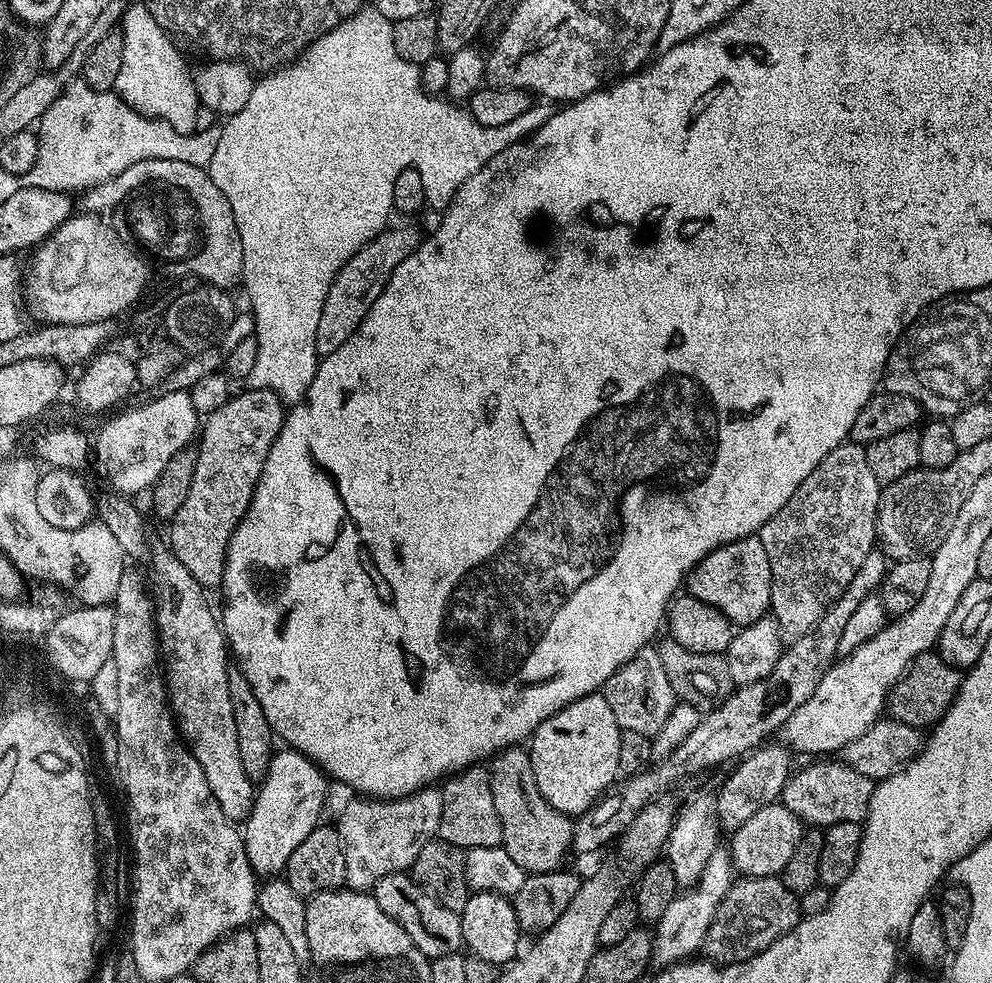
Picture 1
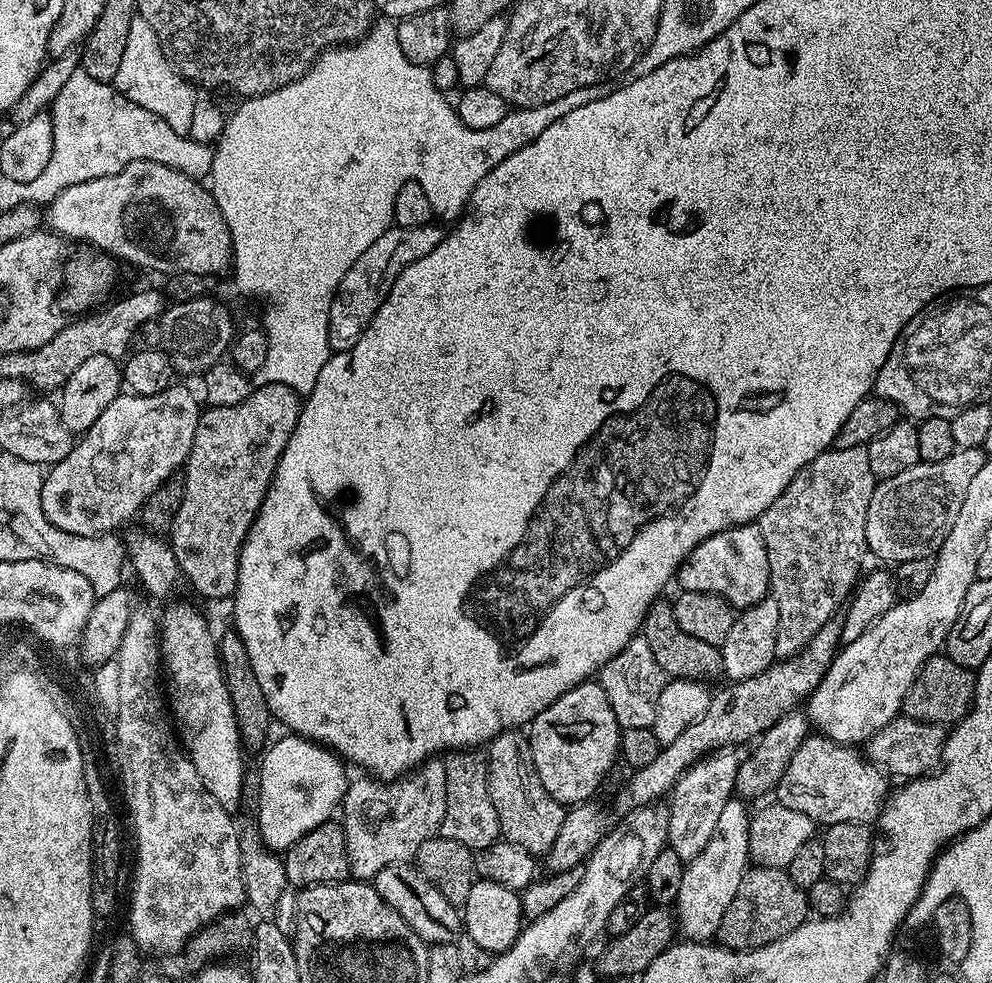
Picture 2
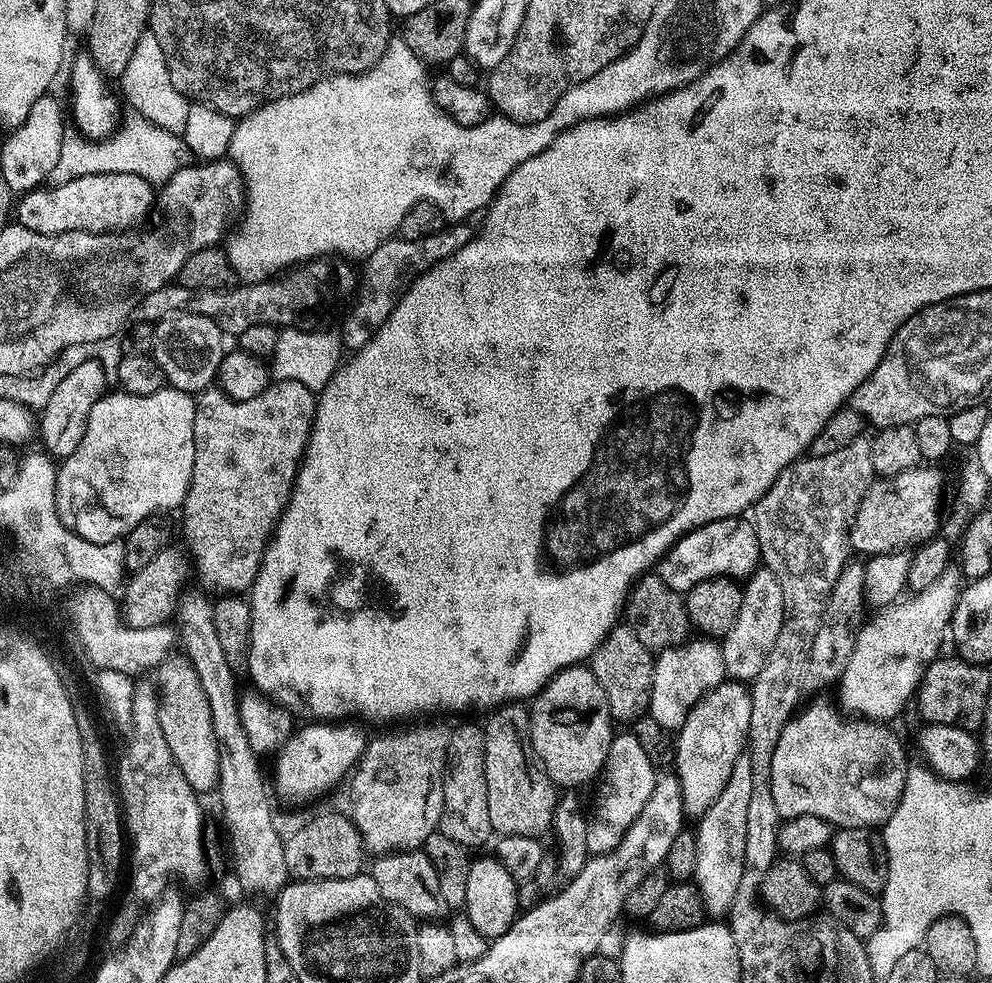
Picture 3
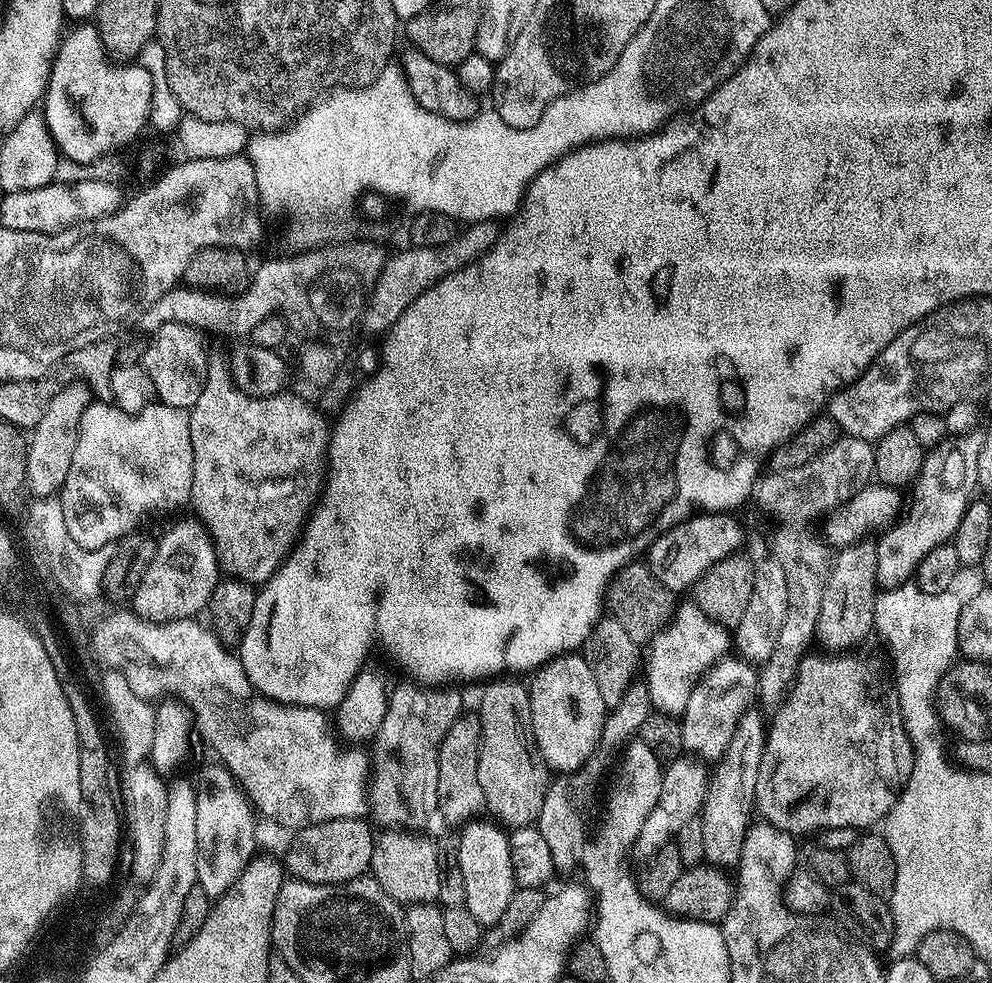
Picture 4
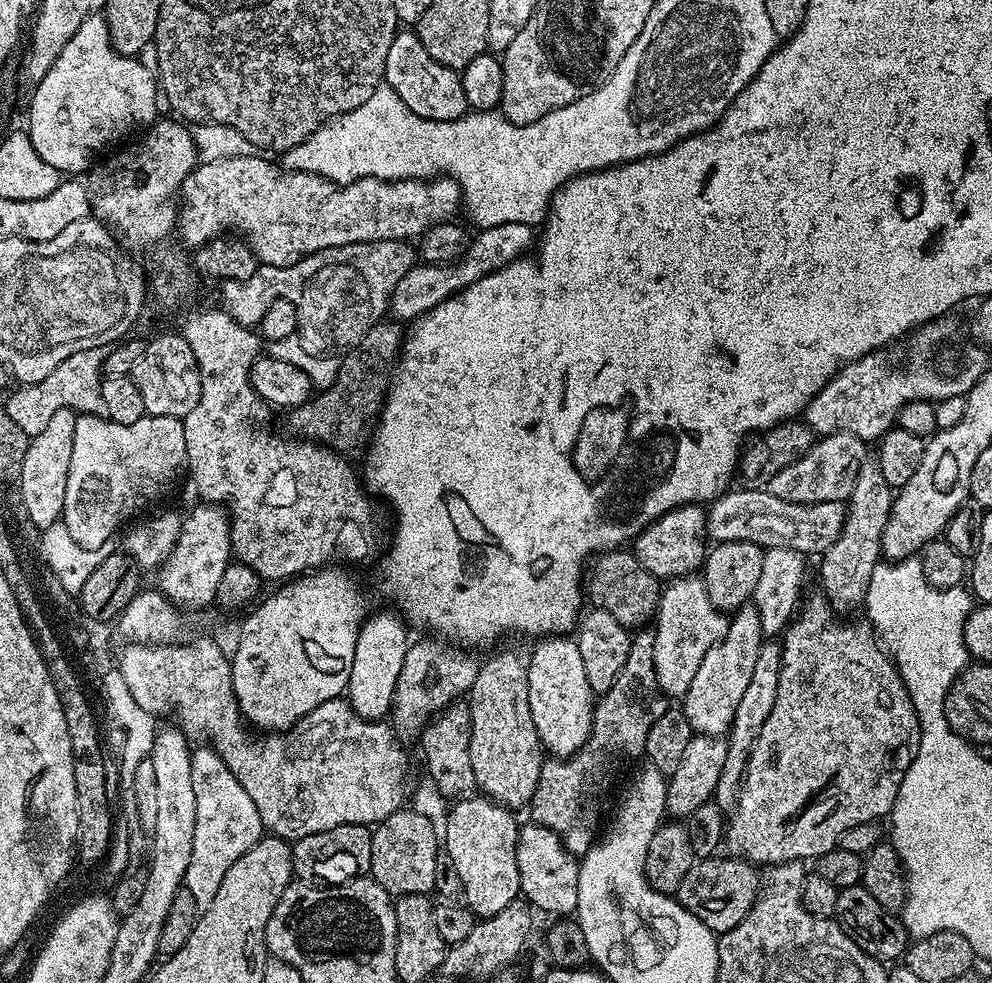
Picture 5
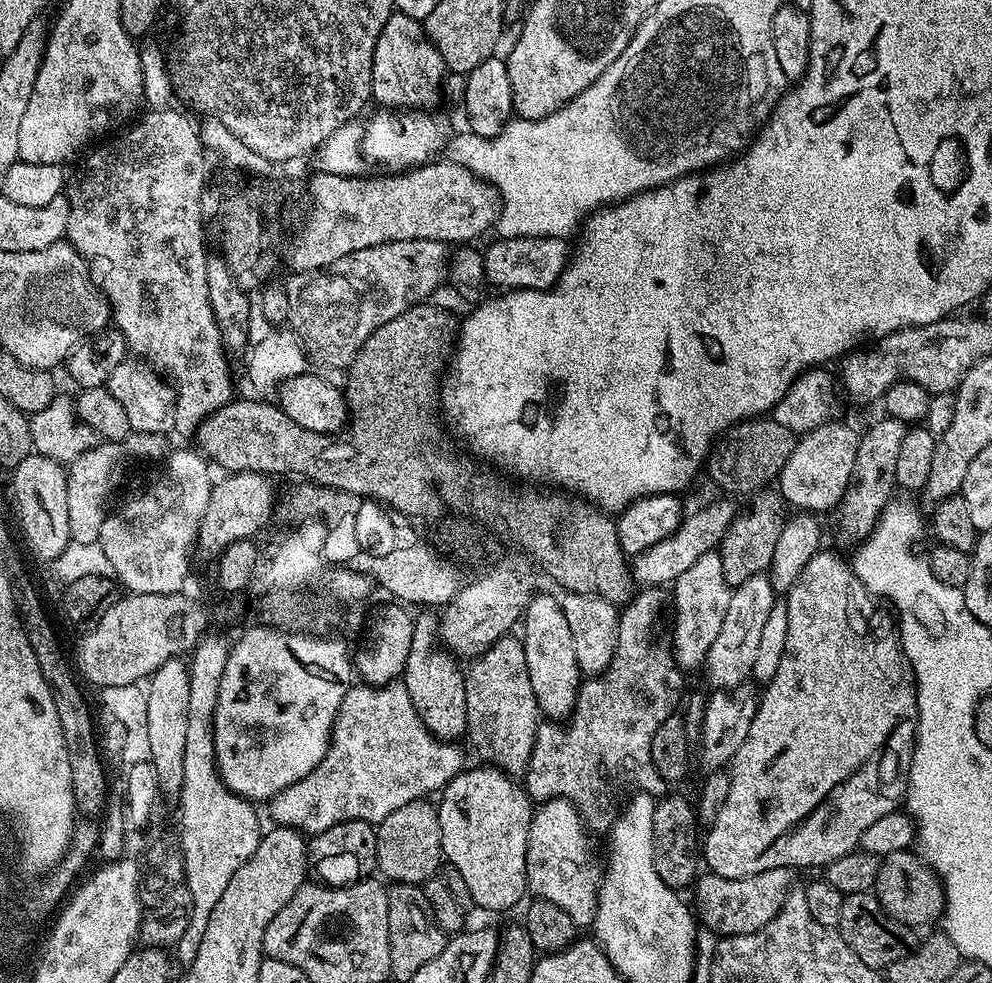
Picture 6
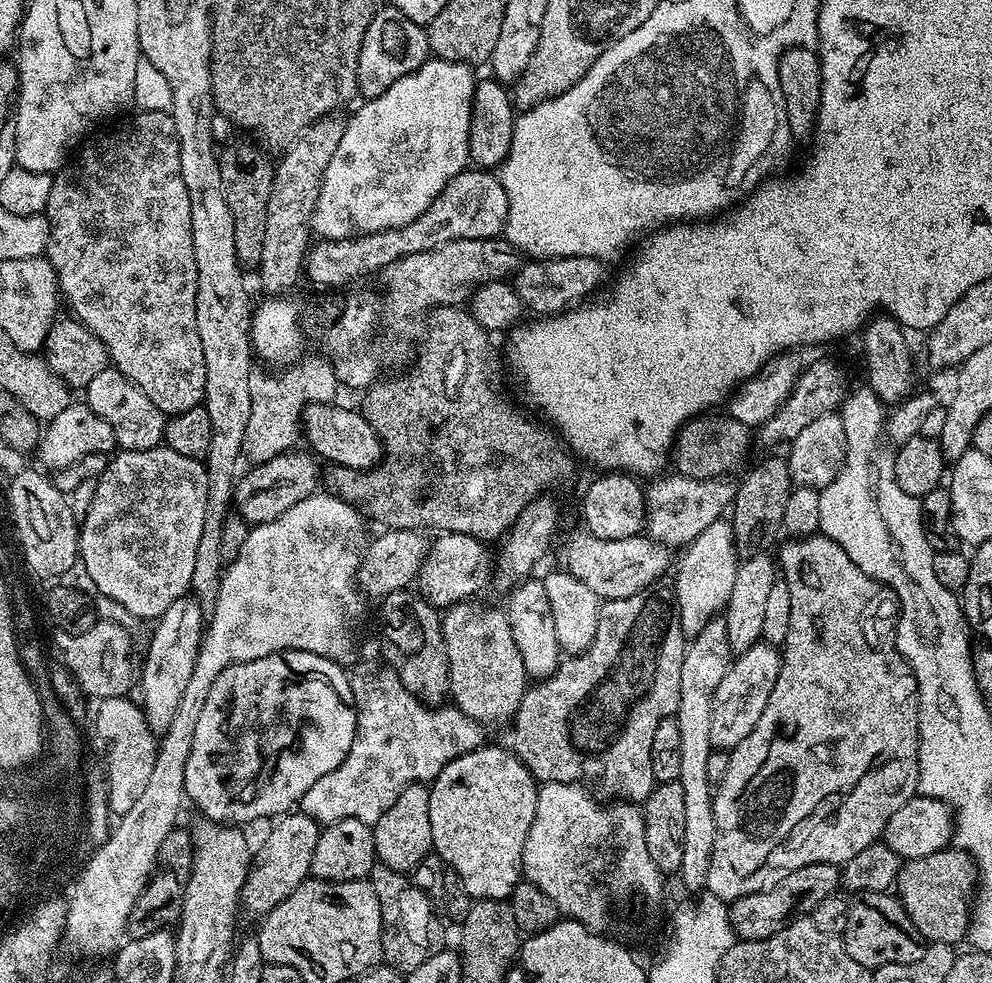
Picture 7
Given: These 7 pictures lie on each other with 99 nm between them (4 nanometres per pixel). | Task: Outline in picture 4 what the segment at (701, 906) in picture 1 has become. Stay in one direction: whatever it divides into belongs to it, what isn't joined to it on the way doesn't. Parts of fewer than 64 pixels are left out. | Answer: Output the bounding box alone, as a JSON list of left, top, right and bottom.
[702,710,766,870]

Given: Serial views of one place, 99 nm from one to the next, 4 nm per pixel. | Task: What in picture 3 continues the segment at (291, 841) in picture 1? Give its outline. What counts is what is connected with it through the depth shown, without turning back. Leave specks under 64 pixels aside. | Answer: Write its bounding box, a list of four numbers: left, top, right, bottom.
[272,722,367,802]

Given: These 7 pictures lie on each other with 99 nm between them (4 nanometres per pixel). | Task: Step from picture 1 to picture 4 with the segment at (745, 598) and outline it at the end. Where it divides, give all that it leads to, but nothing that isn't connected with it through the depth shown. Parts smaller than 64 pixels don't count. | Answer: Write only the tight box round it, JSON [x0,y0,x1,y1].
[646,512,744,594]

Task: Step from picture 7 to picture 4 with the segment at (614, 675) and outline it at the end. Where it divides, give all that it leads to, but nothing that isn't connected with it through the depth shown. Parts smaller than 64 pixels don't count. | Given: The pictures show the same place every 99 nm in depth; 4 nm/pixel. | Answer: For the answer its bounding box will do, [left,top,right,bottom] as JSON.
[535,682,654,876]

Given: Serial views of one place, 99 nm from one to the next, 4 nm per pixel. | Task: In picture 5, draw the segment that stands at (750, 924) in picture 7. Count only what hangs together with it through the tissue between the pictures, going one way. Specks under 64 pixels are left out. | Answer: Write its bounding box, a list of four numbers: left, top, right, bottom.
[674,858,762,933]

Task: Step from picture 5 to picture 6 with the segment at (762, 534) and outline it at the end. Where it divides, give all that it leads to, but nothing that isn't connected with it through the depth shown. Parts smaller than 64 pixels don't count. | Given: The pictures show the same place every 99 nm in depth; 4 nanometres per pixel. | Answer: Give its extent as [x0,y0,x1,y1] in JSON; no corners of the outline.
[630,499,738,586]

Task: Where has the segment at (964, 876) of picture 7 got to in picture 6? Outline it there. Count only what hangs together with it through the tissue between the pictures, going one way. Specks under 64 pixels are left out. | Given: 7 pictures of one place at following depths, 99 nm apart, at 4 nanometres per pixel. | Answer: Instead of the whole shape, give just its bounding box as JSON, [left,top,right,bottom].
[874,848,944,930]

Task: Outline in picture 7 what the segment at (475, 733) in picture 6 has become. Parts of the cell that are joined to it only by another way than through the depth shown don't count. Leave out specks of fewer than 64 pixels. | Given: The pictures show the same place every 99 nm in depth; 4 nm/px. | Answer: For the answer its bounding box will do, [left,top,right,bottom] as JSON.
[443,602,530,725]

